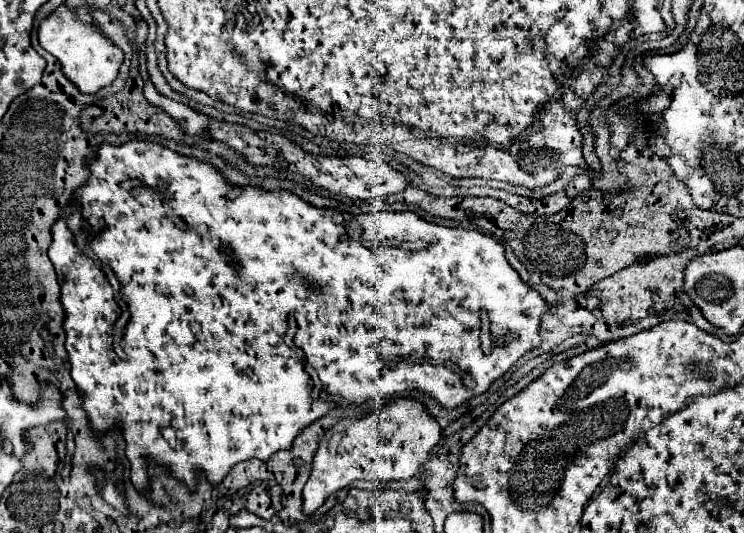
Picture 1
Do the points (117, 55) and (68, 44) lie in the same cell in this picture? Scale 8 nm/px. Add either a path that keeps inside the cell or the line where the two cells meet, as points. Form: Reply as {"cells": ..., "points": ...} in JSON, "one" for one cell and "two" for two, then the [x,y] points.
{"cells":"one","points":[[96,47]]}

